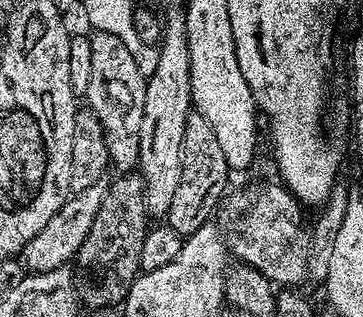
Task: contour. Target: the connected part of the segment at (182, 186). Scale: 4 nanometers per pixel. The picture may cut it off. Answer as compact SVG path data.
M192 110L185 123L185 132L181 139L181 163L181 181L173 195L173 203L170 204L165 221L179 236L186 237L195 233L198 227L208 224L213 209L225 191L227 179L231 176L213 127L195 110Z

